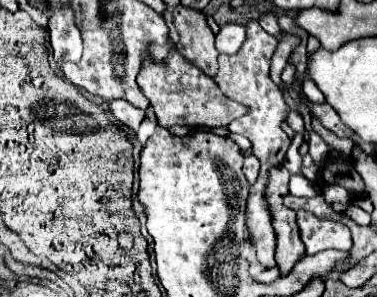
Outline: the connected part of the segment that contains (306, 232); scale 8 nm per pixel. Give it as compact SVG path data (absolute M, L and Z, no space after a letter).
M307 211L297 213L297 223L301 231L301 241L305 243L305 249L311 255L323 249L337 249L337 251L351 249L351 233L343 223L331 219L319 219Z

